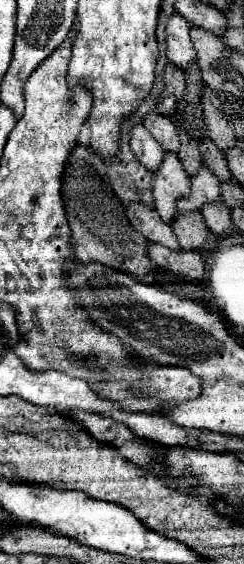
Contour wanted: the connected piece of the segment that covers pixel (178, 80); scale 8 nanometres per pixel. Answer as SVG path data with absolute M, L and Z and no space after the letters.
M167 64L165 66L163 80L165 80L163 94L173 94L177 100L185 94L185 76L183 76L183 70L177 68L175 64Z

